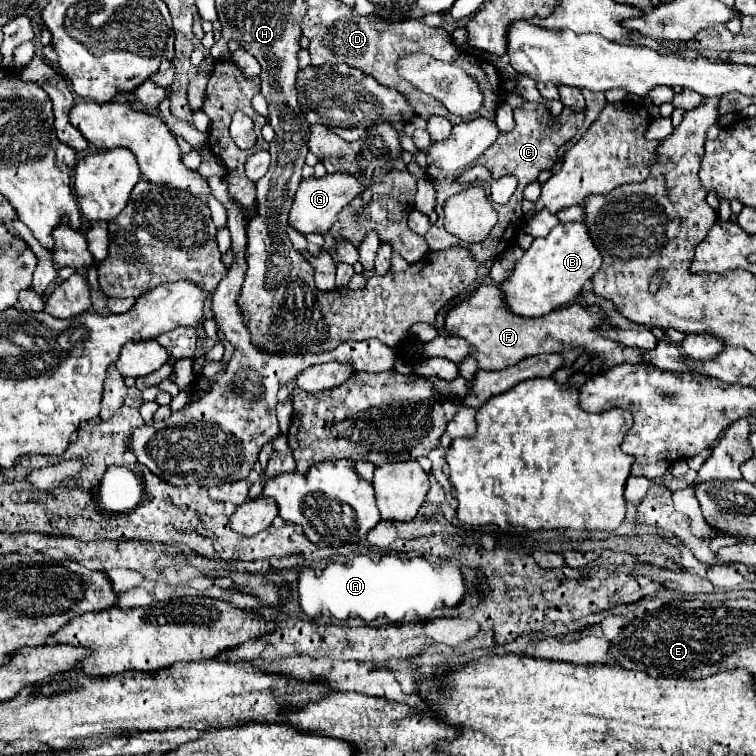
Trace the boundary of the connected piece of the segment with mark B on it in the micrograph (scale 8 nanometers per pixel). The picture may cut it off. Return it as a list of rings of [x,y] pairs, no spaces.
[[[558,223],[548,233],[548,237],[532,241],[532,245],[524,251],[522,259],[516,261],[512,275],[500,285],[500,289],[504,291],[506,305],[512,309],[512,313],[524,317],[538,317],[578,297],[584,283],[600,269],[600,265],[600,251],[588,237],[588,229],[584,229],[584,223]]]

